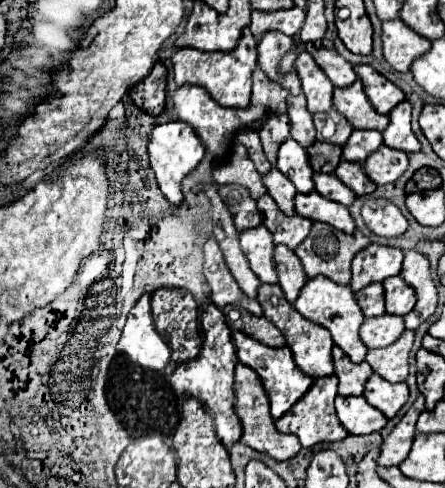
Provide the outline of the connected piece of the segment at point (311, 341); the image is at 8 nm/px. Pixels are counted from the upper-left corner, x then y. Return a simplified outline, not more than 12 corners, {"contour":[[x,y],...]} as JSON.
{"contour":[[261,284],[263,316],[311,378],[333,374],[331,334],[303,318],[279,284]]}

